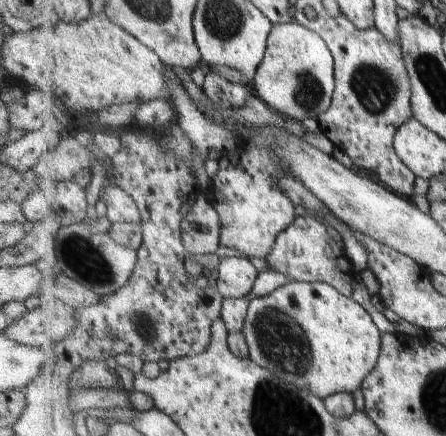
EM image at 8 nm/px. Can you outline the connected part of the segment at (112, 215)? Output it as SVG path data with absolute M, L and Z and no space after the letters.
M105 183L100 192L102 200L107 207L107 218L113 223L143 222L140 208L133 196L130 196L123 188Z

